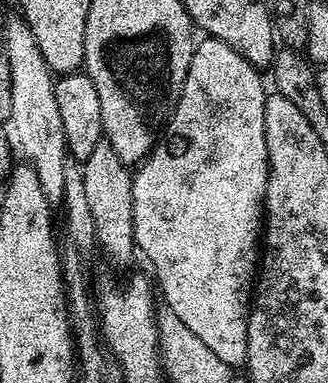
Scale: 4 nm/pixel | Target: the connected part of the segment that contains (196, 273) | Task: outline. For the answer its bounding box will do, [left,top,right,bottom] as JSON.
[131,36,268,367]

